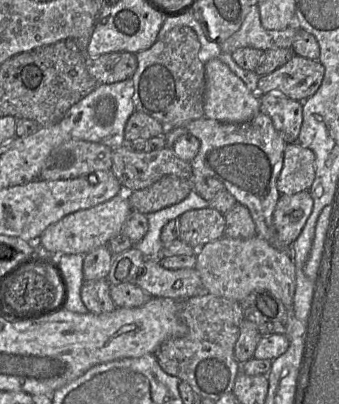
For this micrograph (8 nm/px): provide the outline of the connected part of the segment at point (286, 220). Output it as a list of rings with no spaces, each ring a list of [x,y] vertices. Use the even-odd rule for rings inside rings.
[[[309,191],[280,195],[273,214],[277,236],[284,246],[290,247],[304,228],[313,208]]]

